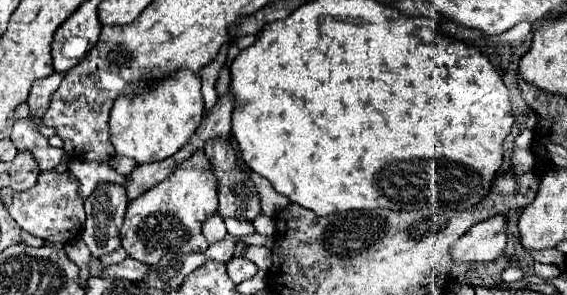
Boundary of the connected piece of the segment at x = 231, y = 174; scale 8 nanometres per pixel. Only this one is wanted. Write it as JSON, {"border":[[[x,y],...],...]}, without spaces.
{"border":[[[209,139],[209,143],[205,143],[205,153],[209,155],[215,175],[219,179],[219,215],[223,219],[227,217],[245,217],[247,221],[253,221],[261,215],[261,203],[259,203],[259,195],[257,195],[257,187],[253,183],[253,179],[249,177],[249,173],[245,173],[239,165],[237,165],[237,155],[235,149],[229,145],[227,139]]]}

